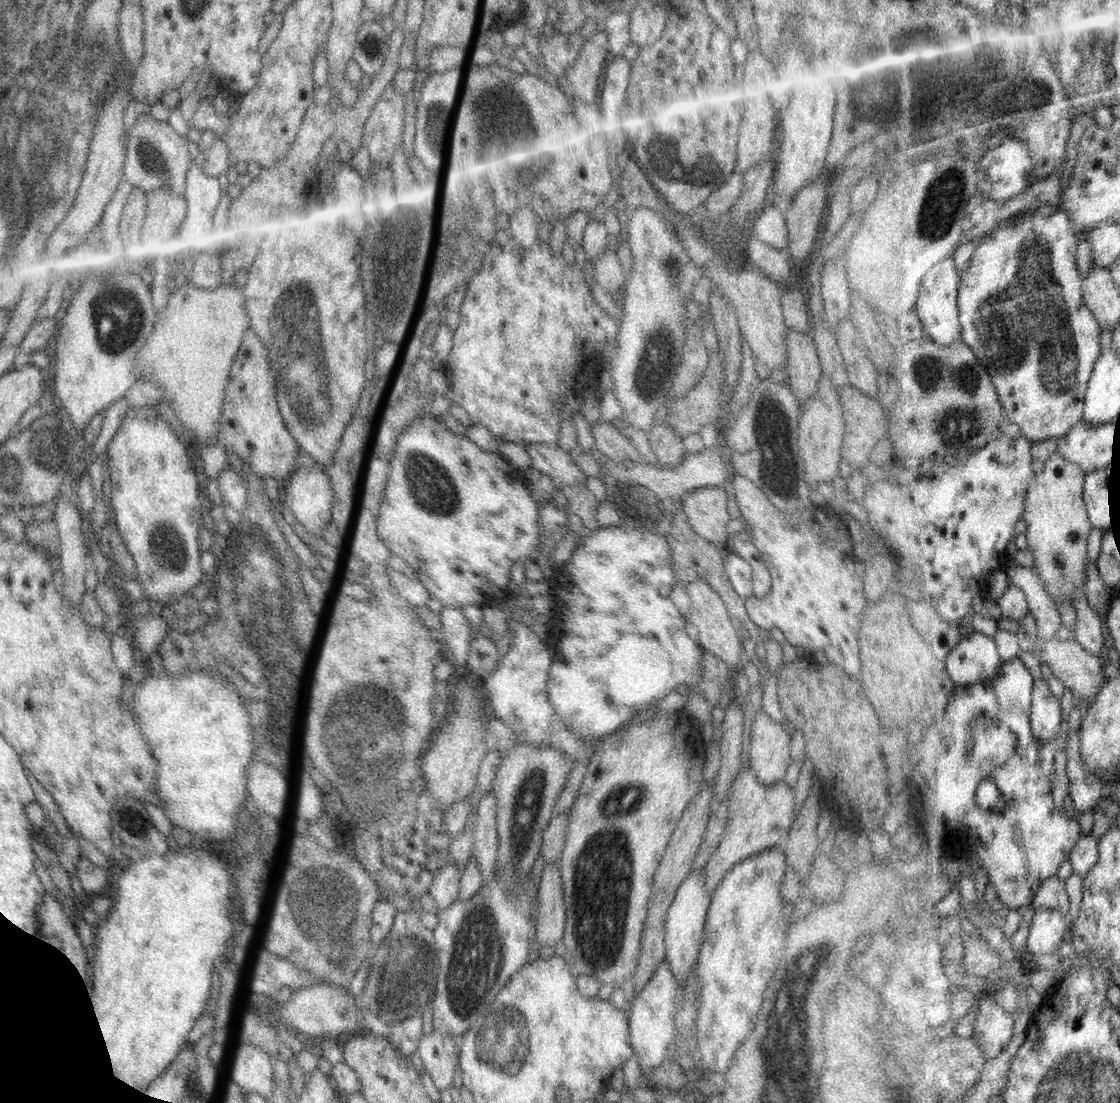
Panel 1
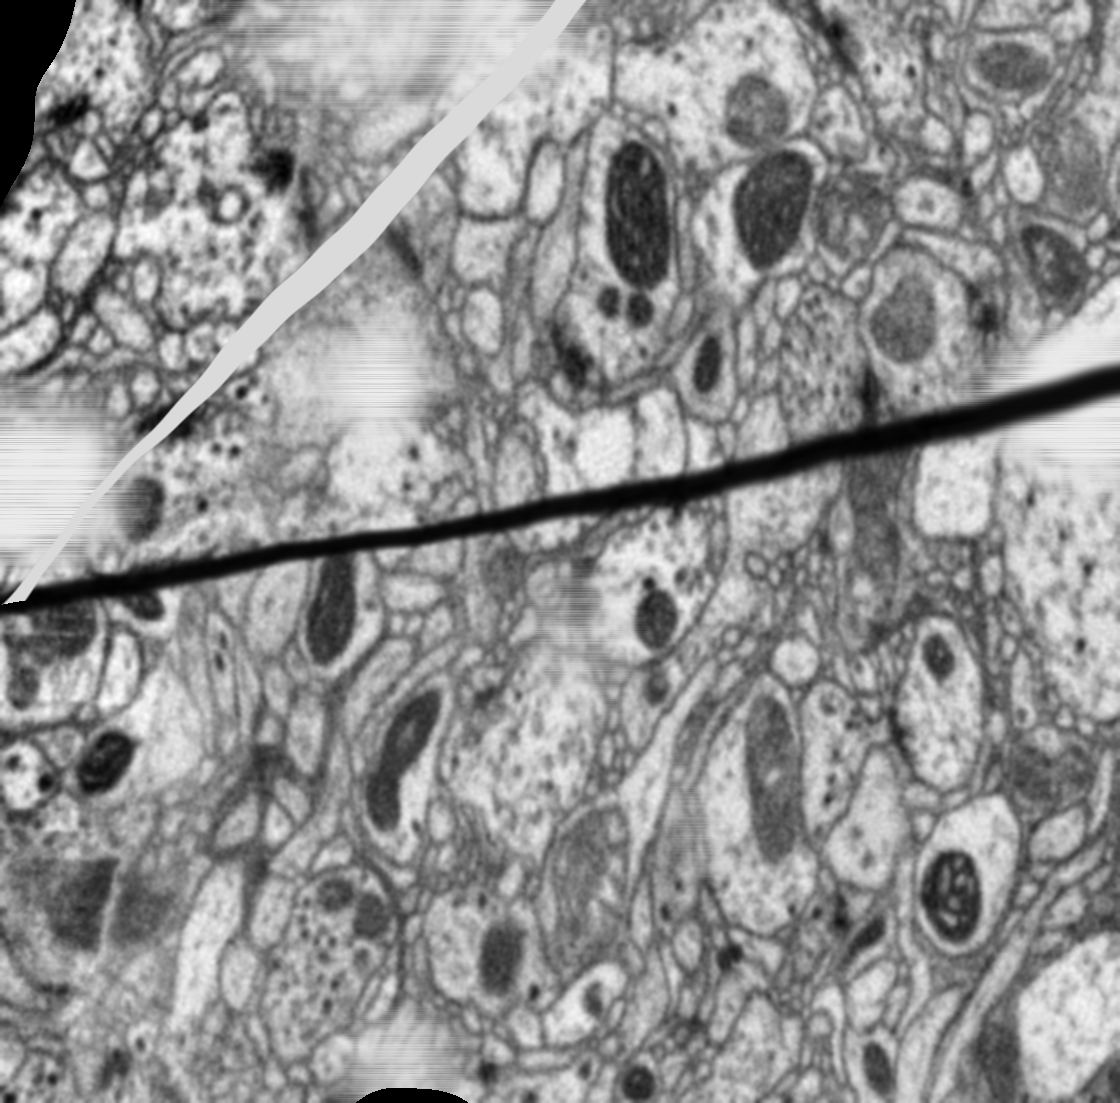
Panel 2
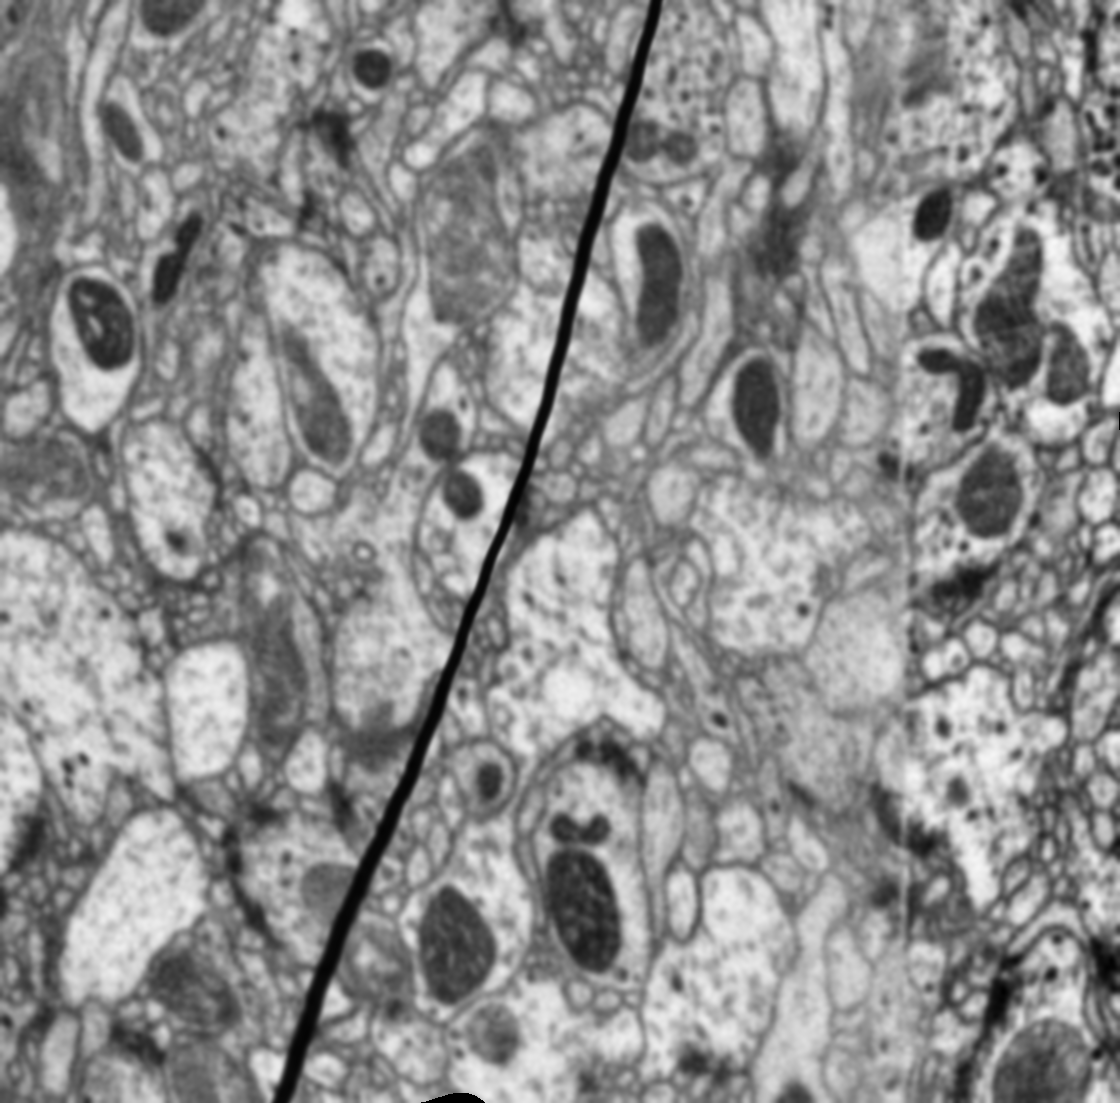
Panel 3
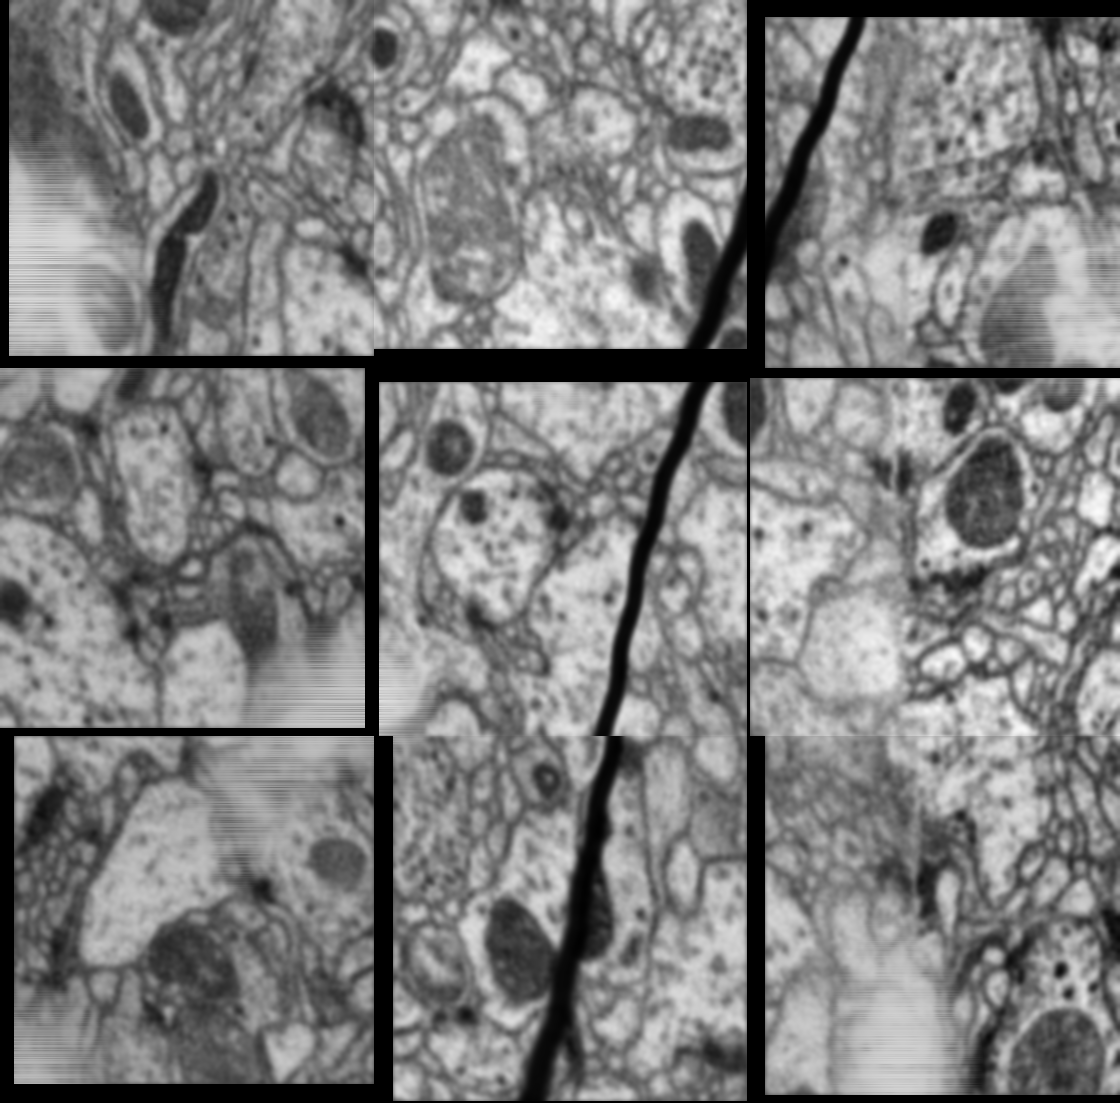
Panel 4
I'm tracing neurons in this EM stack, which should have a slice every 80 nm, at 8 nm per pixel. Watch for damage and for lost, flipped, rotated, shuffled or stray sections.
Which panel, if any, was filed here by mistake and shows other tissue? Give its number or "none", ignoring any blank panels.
none

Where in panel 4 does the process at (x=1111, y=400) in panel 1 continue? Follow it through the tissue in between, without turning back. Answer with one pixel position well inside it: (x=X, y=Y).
(x=1119, y=382)

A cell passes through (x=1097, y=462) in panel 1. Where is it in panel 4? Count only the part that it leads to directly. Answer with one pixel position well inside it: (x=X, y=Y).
(x=1096, y=449)

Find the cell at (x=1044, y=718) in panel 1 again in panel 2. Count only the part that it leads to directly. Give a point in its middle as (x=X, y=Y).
(x=144, y=280)

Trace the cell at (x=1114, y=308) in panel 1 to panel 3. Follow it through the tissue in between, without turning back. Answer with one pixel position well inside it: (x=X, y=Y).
(x=1114, y=289)

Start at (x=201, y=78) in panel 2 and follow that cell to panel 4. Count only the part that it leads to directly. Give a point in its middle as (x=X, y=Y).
(x=1058, y=875)

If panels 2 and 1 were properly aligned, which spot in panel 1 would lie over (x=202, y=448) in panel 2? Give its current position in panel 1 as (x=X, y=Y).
(x=959, y=564)

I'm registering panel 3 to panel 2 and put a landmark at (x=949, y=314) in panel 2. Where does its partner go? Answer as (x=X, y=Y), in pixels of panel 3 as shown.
(x=290, y=921)

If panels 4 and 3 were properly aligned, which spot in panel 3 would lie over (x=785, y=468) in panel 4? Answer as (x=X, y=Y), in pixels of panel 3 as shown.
(x=794, y=462)

